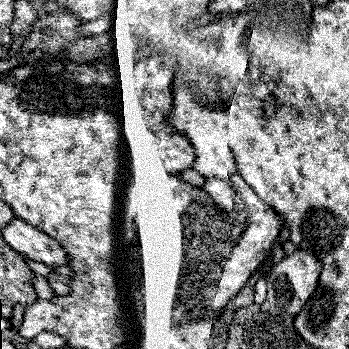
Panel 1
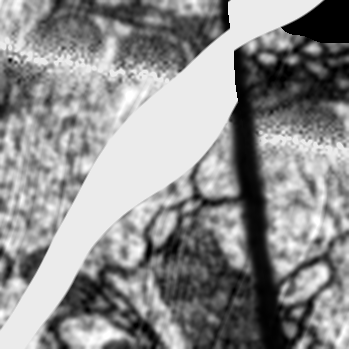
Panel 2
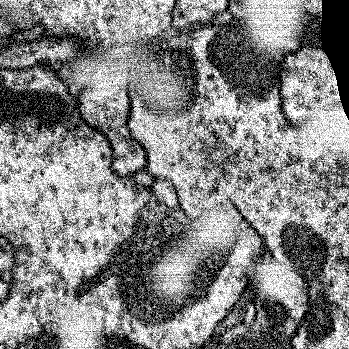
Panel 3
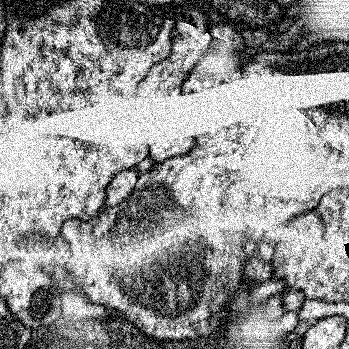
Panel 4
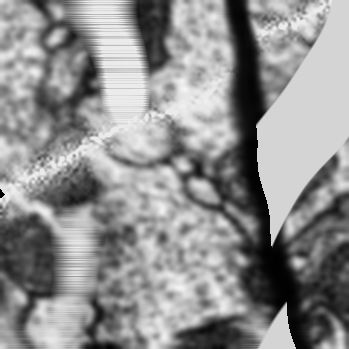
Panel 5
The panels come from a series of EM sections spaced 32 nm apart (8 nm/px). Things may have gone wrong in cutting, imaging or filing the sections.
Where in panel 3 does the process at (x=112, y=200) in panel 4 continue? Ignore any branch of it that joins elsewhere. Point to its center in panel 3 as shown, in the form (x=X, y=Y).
(x=162, y=189)

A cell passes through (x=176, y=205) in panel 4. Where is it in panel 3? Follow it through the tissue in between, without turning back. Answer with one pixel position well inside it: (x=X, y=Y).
(x=102, y=270)

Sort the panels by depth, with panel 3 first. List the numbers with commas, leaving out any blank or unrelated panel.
3, 1, 5, 2, 4

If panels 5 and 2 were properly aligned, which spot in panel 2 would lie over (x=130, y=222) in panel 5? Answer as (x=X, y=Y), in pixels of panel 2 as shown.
(x=80, y=118)

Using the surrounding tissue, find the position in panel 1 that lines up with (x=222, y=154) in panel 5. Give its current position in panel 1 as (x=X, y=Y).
(x=186, y=205)

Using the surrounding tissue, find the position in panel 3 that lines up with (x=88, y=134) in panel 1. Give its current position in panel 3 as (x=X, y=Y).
(x=25, y=141)

